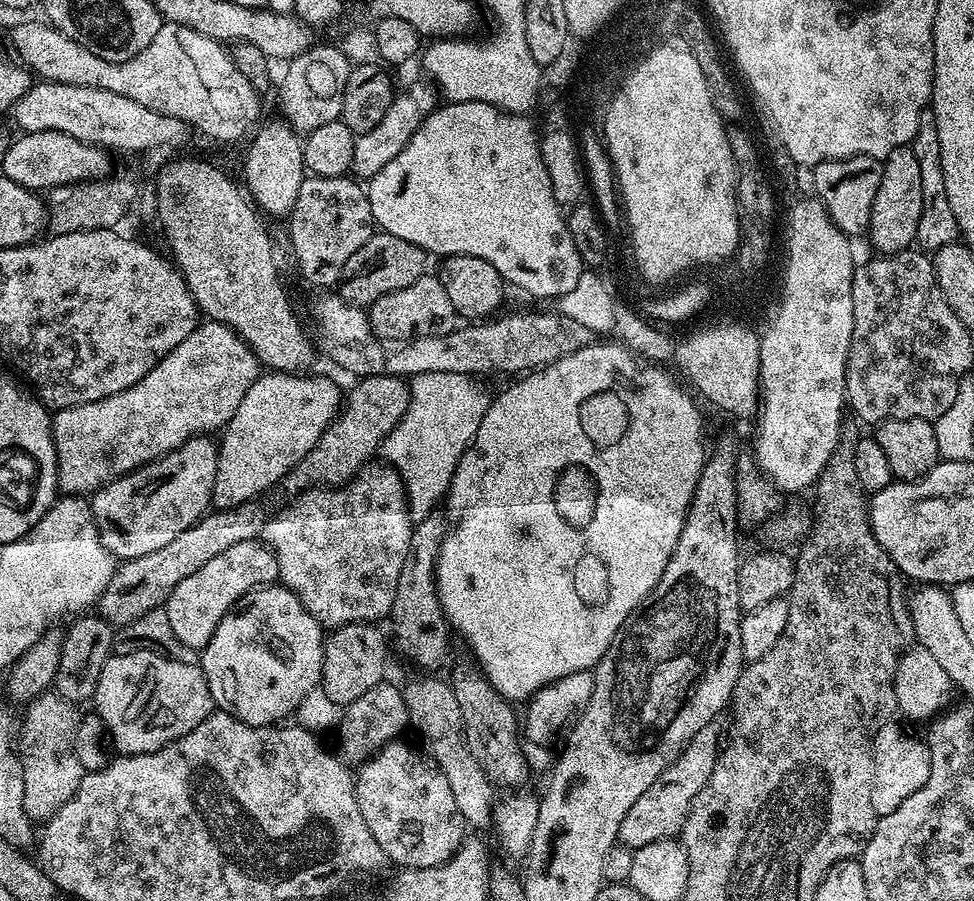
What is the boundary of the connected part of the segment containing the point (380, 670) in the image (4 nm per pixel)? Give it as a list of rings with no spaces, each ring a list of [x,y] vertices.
[[[375,623],[343,624],[327,633],[324,641],[324,657],[320,678],[322,687],[334,702],[341,706],[353,704],[370,686],[378,686],[385,679],[384,663],[388,660],[388,648],[384,645],[384,636]]]

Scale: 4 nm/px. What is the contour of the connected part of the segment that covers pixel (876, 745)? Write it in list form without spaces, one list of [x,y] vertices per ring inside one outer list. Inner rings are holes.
[[[885,722],[875,729],[872,741],[872,785],[870,806],[877,817],[890,814],[914,794],[930,778],[930,750],[923,739],[903,732],[893,722]]]

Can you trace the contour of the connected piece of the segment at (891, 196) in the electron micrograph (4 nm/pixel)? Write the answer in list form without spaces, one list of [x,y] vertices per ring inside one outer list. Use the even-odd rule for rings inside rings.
[[[908,146],[895,148],[883,161],[879,174],[880,185],[872,203],[872,213],[866,229],[866,236],[872,239],[877,253],[903,252],[913,247],[918,218],[922,211],[922,190],[918,187],[920,167],[915,151]]]

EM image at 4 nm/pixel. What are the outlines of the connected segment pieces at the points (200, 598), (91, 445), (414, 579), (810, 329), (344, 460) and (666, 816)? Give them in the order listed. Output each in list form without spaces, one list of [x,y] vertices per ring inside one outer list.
[[[259,539],[238,542],[174,586],[166,605],[170,627],[187,648],[202,650],[210,642],[214,630],[218,630],[218,622],[239,605],[242,597],[257,588],[275,585],[279,580],[276,553],[267,544]]]
[[[216,320],[197,323],[196,329],[181,344],[174,346],[174,350],[170,350],[170,354],[161,356],[156,361],[154,370],[150,370],[141,380],[134,382],[134,386],[130,386],[110,398],[102,398],[98,402],[86,402],[82,406],[61,408],[52,416],[52,437],[54,438],[54,446],[56,447],[56,461],[58,462],[59,491],[70,496],[79,497],[83,497],[85,494],[91,494],[97,488],[102,488],[105,484],[109,484],[110,481],[117,480],[118,477],[124,476],[128,472],[133,472],[135,468],[141,468],[143,464],[148,464],[151,460],[165,456],[172,449],[181,448],[190,438],[215,433],[215,428],[216,431],[223,429],[224,425],[230,422],[230,418],[234,418],[234,410],[238,410],[242,398],[246,398],[246,390],[250,390],[250,386],[255,382],[257,376],[261,375],[261,372],[262,365],[256,359],[256,355],[250,350],[248,343],[230,326],[220,324]]]
[[[437,510],[426,518],[415,521],[410,538],[410,550],[406,550],[406,562],[402,562],[402,574],[398,574],[398,586],[394,594],[394,606],[390,620],[396,623],[396,640],[408,656],[413,656],[424,670],[432,670],[436,660],[444,656],[448,648],[450,625],[436,593],[436,559],[440,544],[450,527],[443,511]]]
[[[800,198],[792,205],[790,210],[791,225],[791,251],[788,259],[787,284],[784,290],[784,304],[781,304],[781,312],[771,314],[767,317],[768,325],[761,331],[758,336],[758,347],[760,349],[760,402],[758,405],[758,415],[755,417],[756,424],[756,454],[754,461],[756,467],[770,481],[771,487],[779,489],[781,493],[800,492],[803,488],[811,489],[815,485],[816,479],[822,474],[830,454],[835,450],[837,442],[842,436],[840,430],[840,418],[844,412],[846,414],[846,393],[844,390],[844,379],[841,377],[843,371],[844,350],[847,348],[847,338],[851,317],[849,315],[849,298],[848,287],[852,284],[852,273],[854,263],[852,264],[852,248],[849,237],[845,236],[839,228],[833,224],[829,218],[828,212],[819,199],[811,198],[805,200]]]
[[[365,376],[355,381],[352,393],[347,393],[335,420],[318,438],[316,447],[298,462],[296,467],[284,477],[282,488],[291,494],[299,494],[317,486],[339,486],[347,484],[372,456],[381,451],[383,442],[398,426],[406,414],[410,384],[399,376]]]
[[[702,726],[702,730],[698,730],[698,734],[690,738],[678,759],[653,782],[650,790],[646,790],[646,794],[642,794],[634,802],[634,806],[630,806],[626,818],[622,818],[618,840],[623,847],[635,850],[650,842],[676,838],[683,833],[690,806],[702,790],[704,775],[712,764],[715,745],[716,731],[707,726]]]

